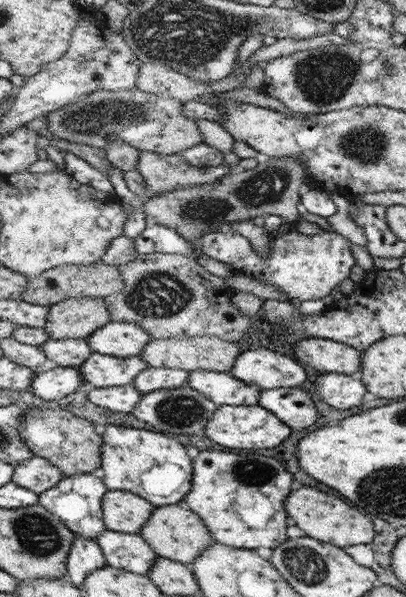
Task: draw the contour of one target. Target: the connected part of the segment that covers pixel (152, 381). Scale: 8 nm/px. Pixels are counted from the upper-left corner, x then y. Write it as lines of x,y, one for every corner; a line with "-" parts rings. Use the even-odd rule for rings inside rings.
148,367
137,376
133,385
145,395
160,389
184,387
189,382
189,376
186,370

